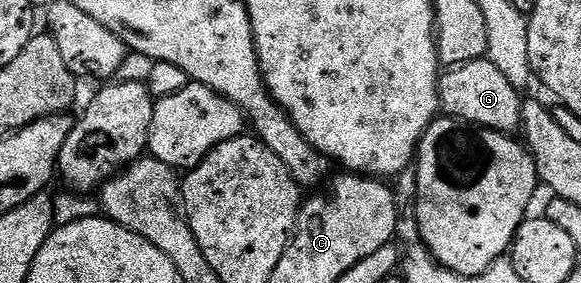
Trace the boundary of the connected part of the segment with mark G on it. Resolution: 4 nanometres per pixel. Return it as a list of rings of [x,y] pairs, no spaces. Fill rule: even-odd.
[[[488,58],[477,59],[471,63],[465,63],[463,67],[451,67],[438,80],[438,105],[449,118],[468,123],[476,127],[487,127],[493,131],[514,133],[522,126],[523,96],[511,85],[508,77],[492,65]]]

